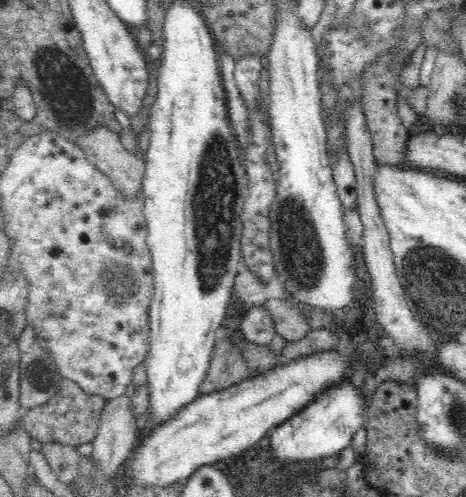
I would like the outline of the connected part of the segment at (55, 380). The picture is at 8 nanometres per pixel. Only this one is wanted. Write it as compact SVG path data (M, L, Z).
M30 324L18 339L21 354L19 402L27 409L46 404L58 392L63 378L56 363L48 355L48 349L44 349L38 339Z

